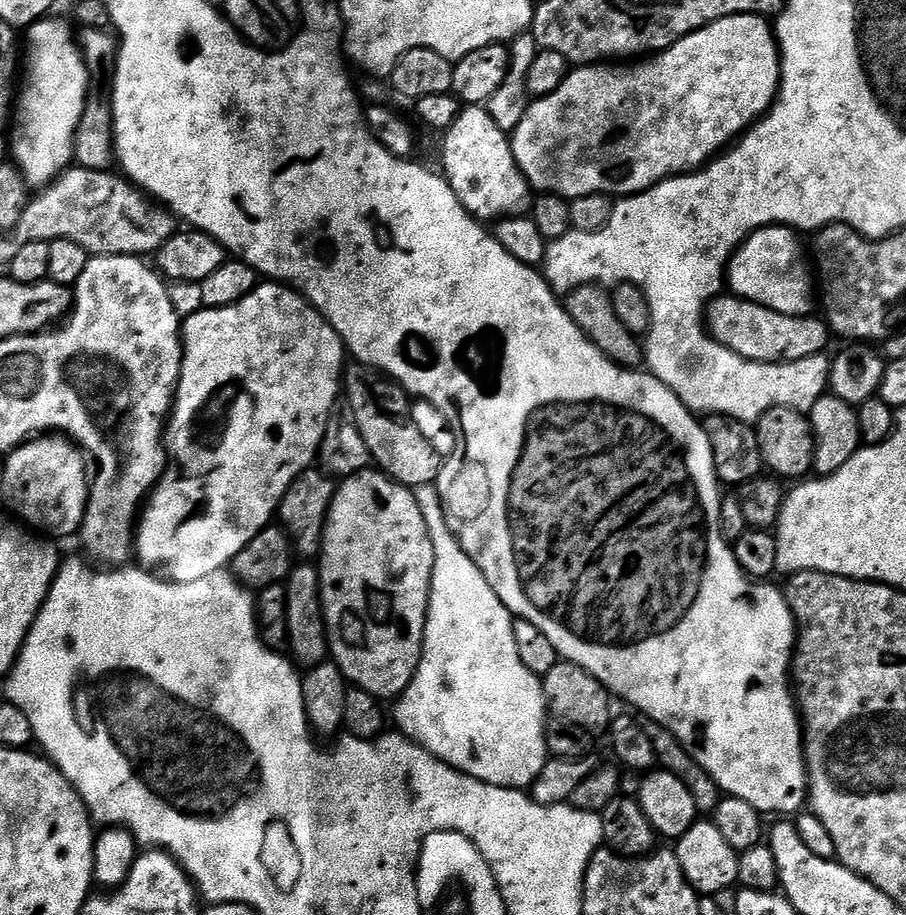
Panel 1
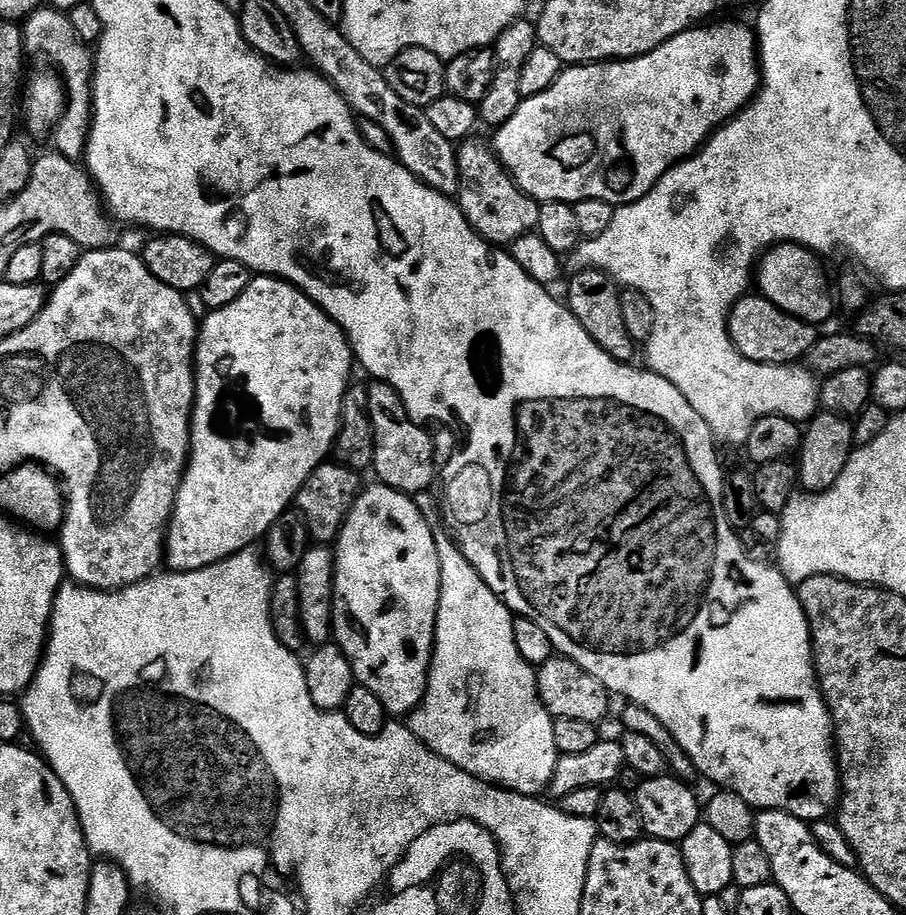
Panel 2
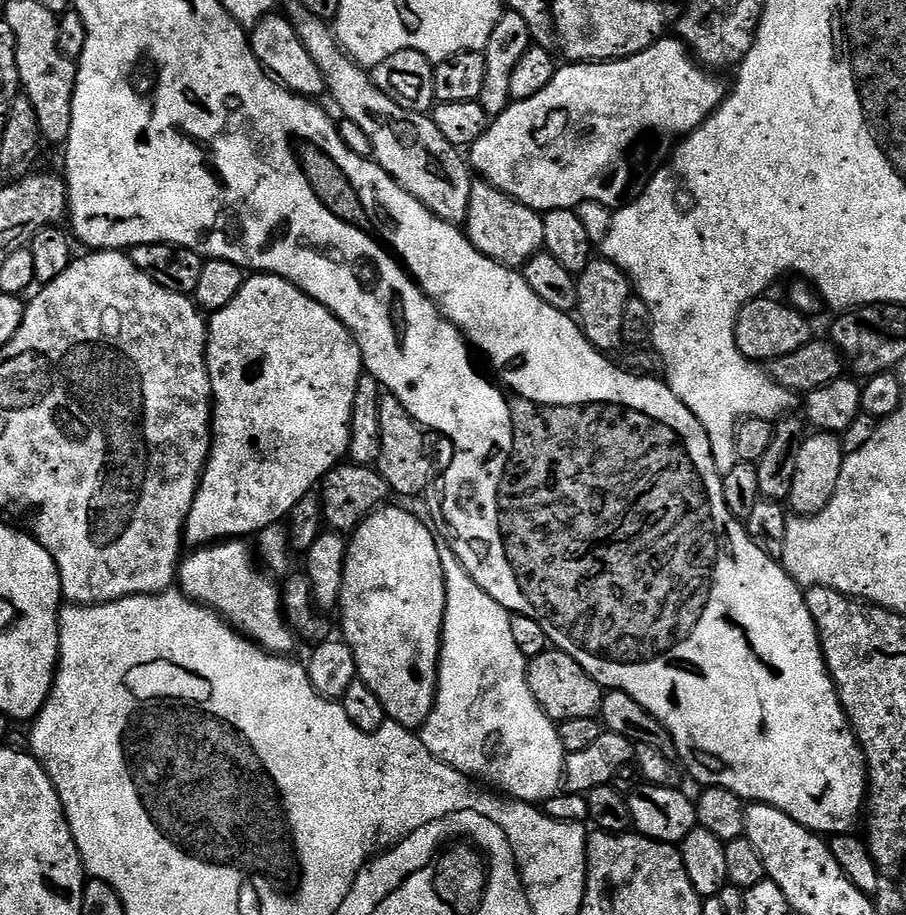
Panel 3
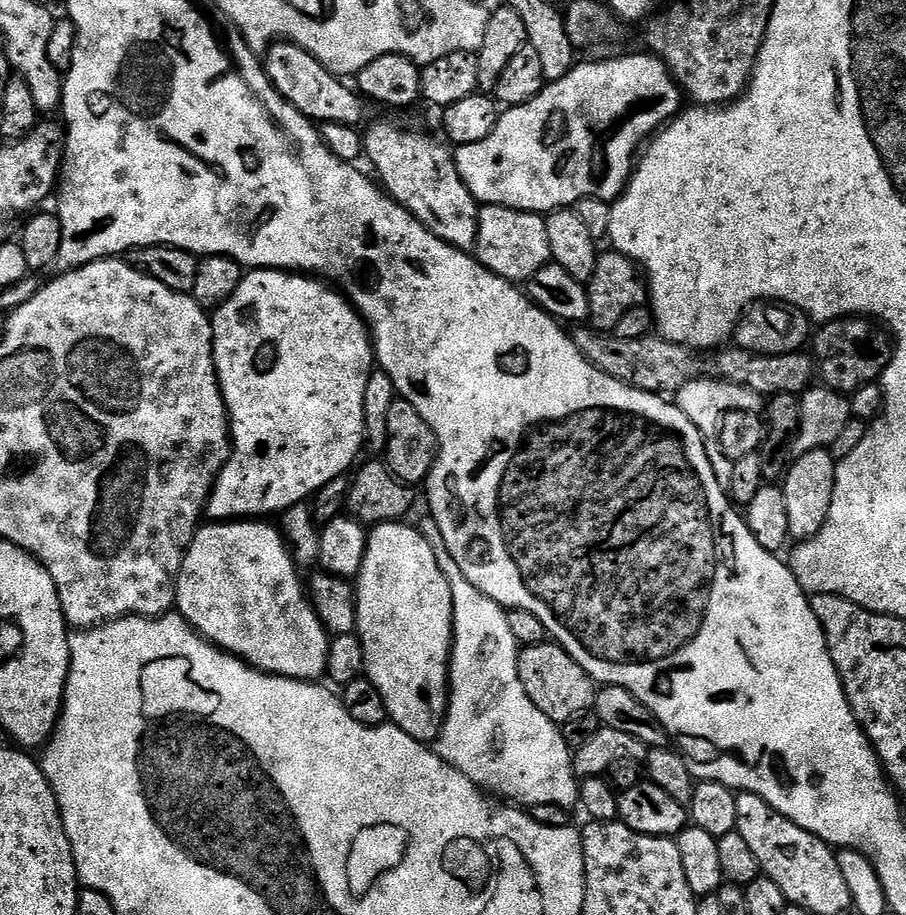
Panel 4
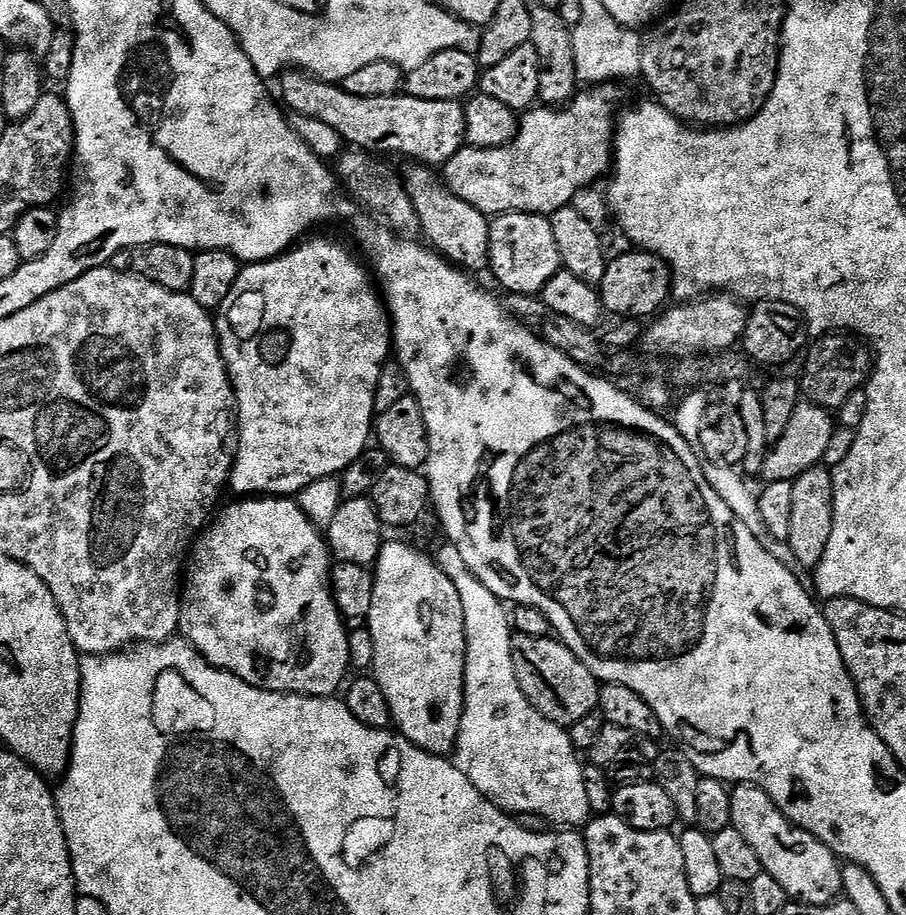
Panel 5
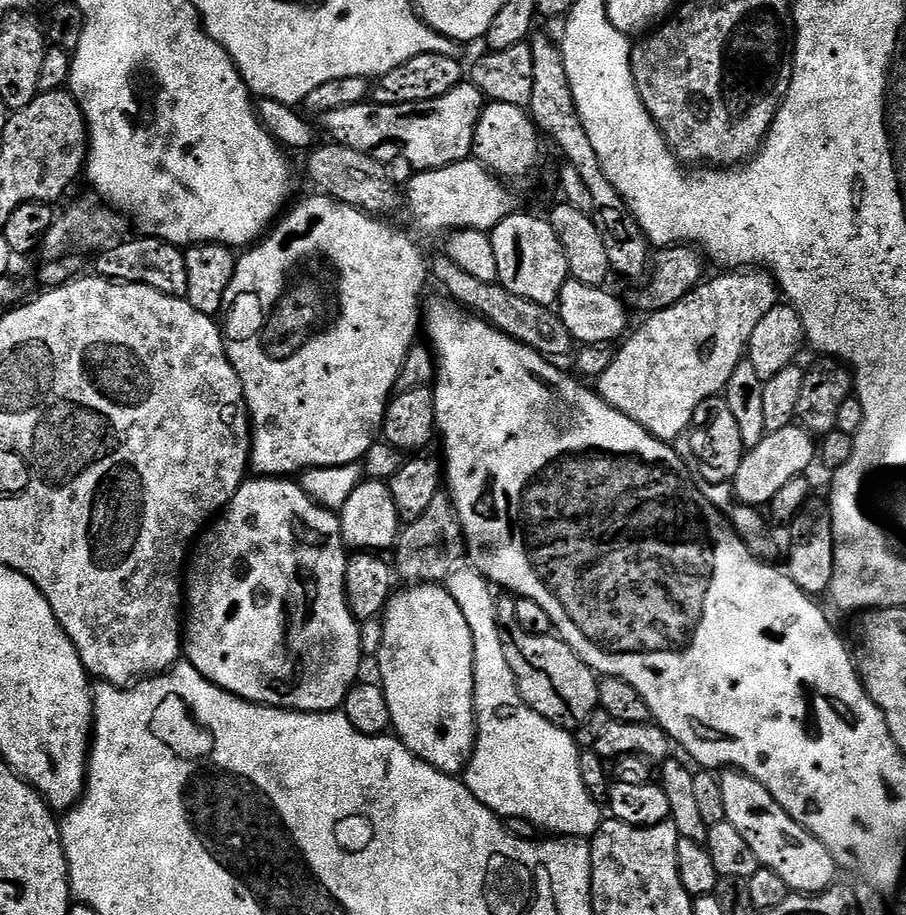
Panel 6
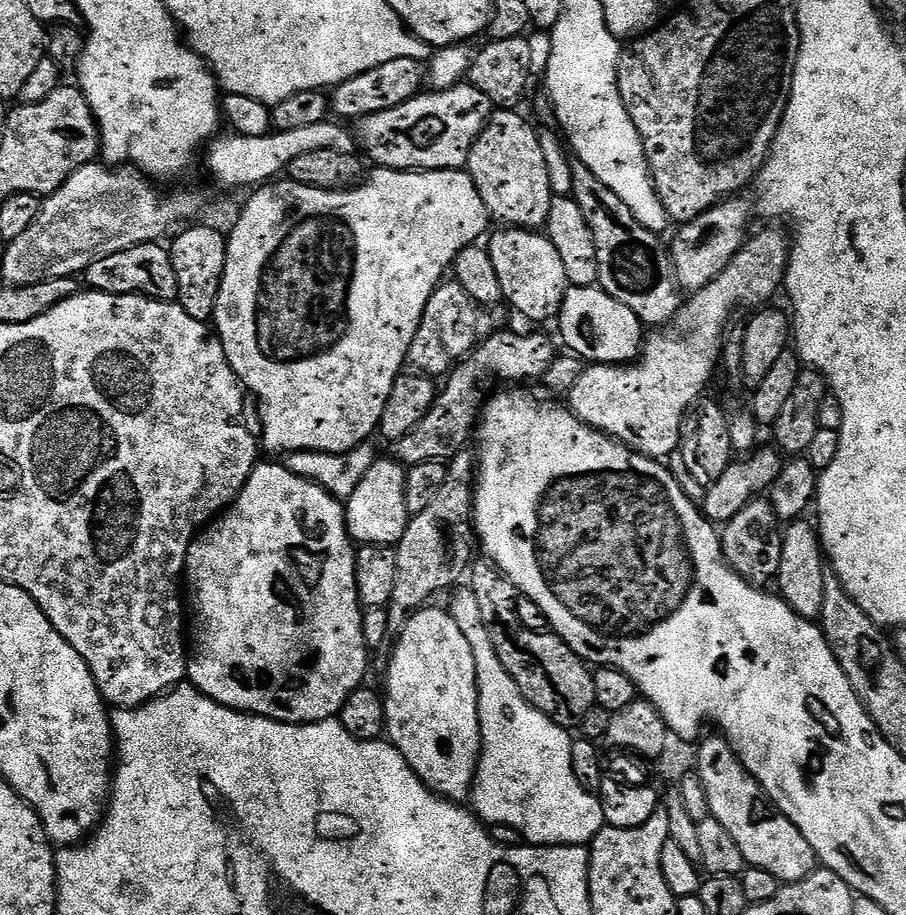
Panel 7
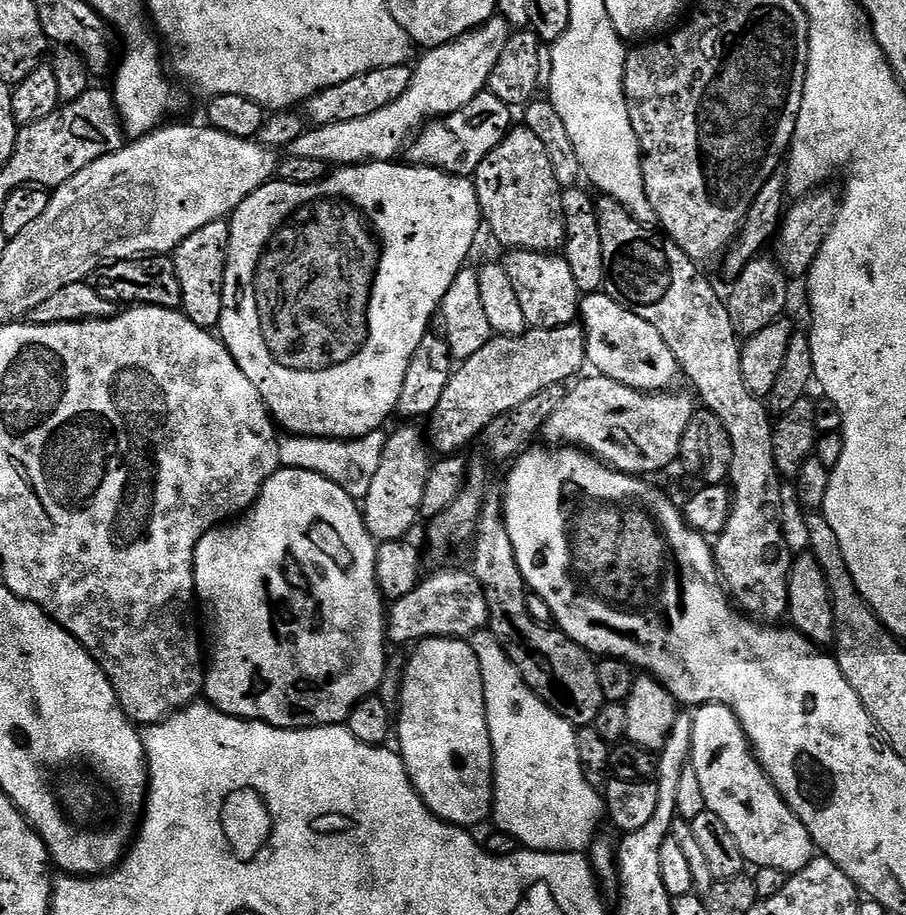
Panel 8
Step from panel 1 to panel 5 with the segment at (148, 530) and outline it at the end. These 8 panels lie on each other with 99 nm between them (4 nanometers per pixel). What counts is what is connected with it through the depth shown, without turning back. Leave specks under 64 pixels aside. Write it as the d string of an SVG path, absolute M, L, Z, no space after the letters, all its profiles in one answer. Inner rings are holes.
M308 238L297 243L284 255L275 256L272 260L252 262L241 267L238 278L234 282L234 290L230 290L226 302L214 316L220 353L224 364L228 367L232 388L236 391L238 443L236 463L232 466L230 477L230 488L233 488L237 492L235 495L240 498L292 498L303 488L310 486L310 482L318 482L327 476L339 477L366 451L374 436L378 374L382 374L385 364L389 363L390 353L393 351L392 326L388 309L381 293L374 287L374 280L369 269L359 259L356 261L342 245L335 244L332 240L312 239Z

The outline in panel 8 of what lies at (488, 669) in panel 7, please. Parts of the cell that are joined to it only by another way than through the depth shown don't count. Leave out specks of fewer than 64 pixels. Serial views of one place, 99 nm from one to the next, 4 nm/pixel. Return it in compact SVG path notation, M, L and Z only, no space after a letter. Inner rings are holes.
M478 631L470 643L482 670L488 733L492 743L491 823L496 823L499 831L512 836L520 846L533 852L584 852L596 839L596 827L606 809L601 793L590 786L590 782L586 782L586 774L582 774L582 762L578 762L577 729L530 690L518 666L510 662L506 650L491 631Z

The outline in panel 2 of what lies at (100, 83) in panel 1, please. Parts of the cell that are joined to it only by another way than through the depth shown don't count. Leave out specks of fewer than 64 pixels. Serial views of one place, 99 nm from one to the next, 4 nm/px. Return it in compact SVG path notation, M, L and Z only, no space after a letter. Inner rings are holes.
M41 6L23 21L24 47L29 53L41 52L52 64L60 67L59 79L64 85L66 99L60 121L50 133L51 147L67 160L80 162L88 148L88 135L92 129L94 111L94 56L89 45L83 44L68 25L65 13L51 6Z

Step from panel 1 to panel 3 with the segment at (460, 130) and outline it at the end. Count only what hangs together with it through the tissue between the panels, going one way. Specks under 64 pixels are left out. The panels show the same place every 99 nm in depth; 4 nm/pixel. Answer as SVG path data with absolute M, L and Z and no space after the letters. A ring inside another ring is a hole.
M477 179L470 190L470 206L466 221L466 235L486 258L508 268L523 269L531 256L537 256L544 247L542 226L544 218L530 206L508 196L486 180Z

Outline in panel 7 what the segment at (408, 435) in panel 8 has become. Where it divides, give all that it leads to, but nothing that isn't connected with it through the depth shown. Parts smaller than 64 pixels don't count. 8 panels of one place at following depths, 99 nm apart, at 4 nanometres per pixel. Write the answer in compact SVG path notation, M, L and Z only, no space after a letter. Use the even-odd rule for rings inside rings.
M378 458L362 482L354 489L354 494L346 502L344 516L348 520L348 532L357 545L361 544L391 544L400 543L402 534L406 534L406 526L410 513L406 506L406 478L408 473L405 465L395 458Z

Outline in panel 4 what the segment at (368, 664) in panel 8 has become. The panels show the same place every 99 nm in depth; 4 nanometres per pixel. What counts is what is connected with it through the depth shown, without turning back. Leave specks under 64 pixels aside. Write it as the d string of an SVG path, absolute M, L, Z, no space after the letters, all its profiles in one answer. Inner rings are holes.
M245 518L243 520L229 520L227 522L208 522L197 528L196 537L192 540L192 545L188 547L188 553L184 555L182 570L176 579L176 602L175 611L183 616L184 620L192 629L209 640L223 652L230 652L233 656L241 657L244 663L256 669L258 672L266 672L269 676L285 676L291 680L307 680L309 682L319 681L327 673L328 650L330 637L328 631L322 626L318 614L312 609L312 604L308 601L305 581L300 580L301 573L292 560L292 553L287 544L284 543L284 534L279 527L271 528L268 522L260 518Z

